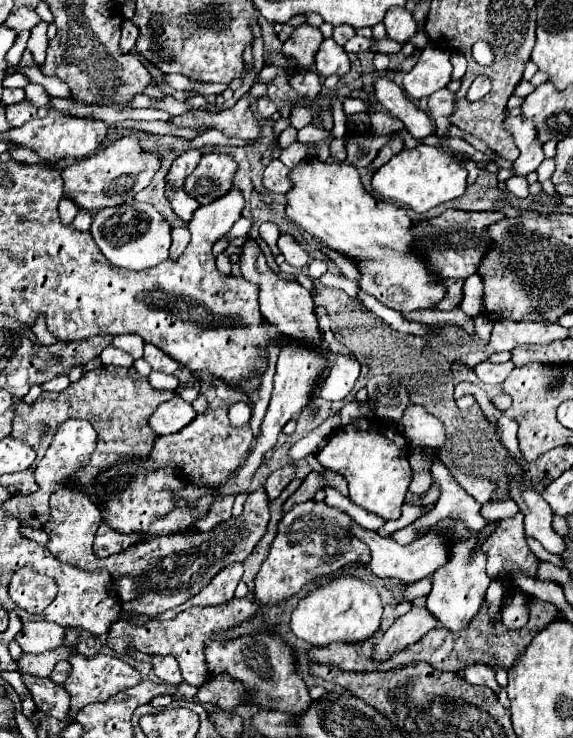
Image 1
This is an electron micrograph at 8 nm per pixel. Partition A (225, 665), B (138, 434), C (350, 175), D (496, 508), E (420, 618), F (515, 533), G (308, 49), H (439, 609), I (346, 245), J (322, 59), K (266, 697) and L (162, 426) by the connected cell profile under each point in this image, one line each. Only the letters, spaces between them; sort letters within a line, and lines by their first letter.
A K
B
C I
D
E
F
G
H
J
L

